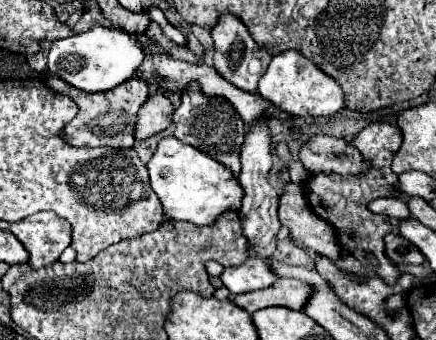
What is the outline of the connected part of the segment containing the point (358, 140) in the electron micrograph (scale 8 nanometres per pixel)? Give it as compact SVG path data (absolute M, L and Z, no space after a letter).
M387 122L369 124L351 140L351 144L357 146L361 150L361 154L371 162L371 168L365 174L361 174L361 176L311 174L311 178L303 184L303 190L309 190L307 196L313 206L313 212L317 212L317 216L321 216L331 226L337 228L341 248L345 248L351 256L355 256L369 270L375 270L375 276L381 278L383 282L389 282L389 286L395 286L401 276L401 270L385 254L383 238L385 238L385 234L391 232L389 216L369 212L367 204L381 196L399 196L399 192L395 190L397 176L391 170L391 160L393 160L395 152L399 150L401 142L403 142L403 134L401 134L399 126L393 126Z

